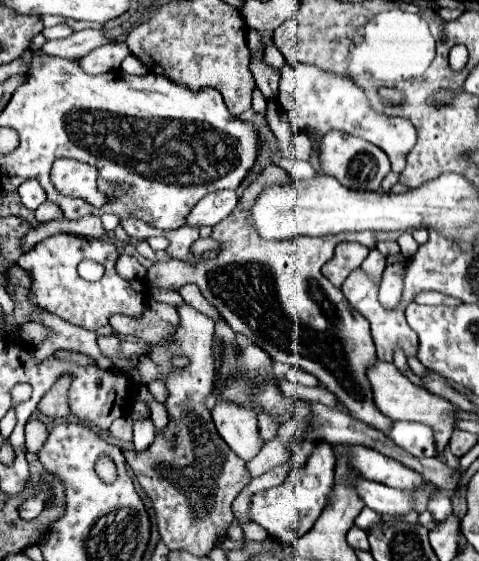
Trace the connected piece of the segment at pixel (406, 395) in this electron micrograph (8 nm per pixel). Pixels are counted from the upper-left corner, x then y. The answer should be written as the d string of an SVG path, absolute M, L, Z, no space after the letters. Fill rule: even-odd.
M376 360L376 364L372 364L372 368L368 368L368 380L370 380L370 388L372 388L374 406L380 408L380 412L384 416L388 416L390 420L408 420L408 422L420 422L420 424L430 426L434 432L434 438L436 438L436 452L438 452L438 456L442 456L444 448L448 446L448 440L452 436L454 422L458 420L454 414L458 408L448 404L448 400L444 400L424 388L414 386L406 376L402 376L398 372L398 368L394 364L388 364L382 360Z

